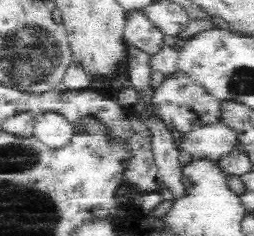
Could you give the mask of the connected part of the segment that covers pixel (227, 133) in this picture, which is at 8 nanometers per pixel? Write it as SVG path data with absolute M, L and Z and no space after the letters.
M224 122L205 123L182 132L178 139L178 149L188 153L193 160L219 160L238 143L236 132Z

